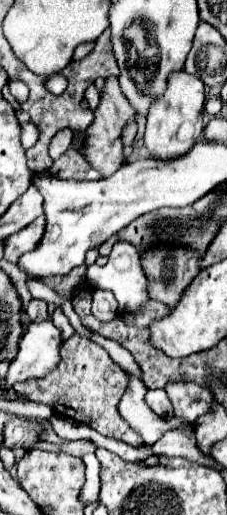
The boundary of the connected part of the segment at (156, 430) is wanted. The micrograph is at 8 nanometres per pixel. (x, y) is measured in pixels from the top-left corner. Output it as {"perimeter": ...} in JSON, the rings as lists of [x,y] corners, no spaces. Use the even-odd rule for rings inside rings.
{"perimeter":[[[127,373],[129,377],[129,385],[127,391],[123,393],[123,399],[118,405],[118,410],[135,429],[141,433],[141,437],[145,439],[145,445],[153,445],[155,441],[159,441],[163,437],[163,433],[177,429],[180,425],[187,423],[186,419],[173,417],[171,419],[161,419],[159,415],[153,415],[153,411],[143,403],[143,395],[145,395],[145,385],[139,377],[135,377],[133,373]]]}

